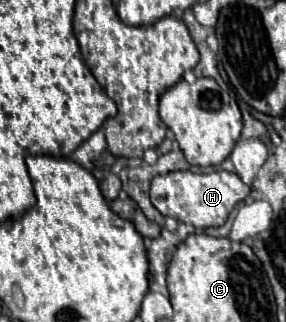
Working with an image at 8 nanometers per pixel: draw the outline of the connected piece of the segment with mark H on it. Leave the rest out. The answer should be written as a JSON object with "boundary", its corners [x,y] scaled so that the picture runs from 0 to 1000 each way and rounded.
{"boundary":[[[598,531],[584,543],[549,543],[528,562],[528,630],[577,668],[612,674],[619,686],[661,693],[689,711],[710,705],[773,705],[794,686],[808,649],[864,618],[878,581],[857,575],[822,537],[752,531],[752,537],[668,537],[668,531]]]}

